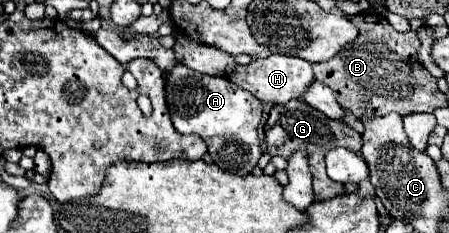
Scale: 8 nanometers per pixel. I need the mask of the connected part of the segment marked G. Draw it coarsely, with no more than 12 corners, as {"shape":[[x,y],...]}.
{"shape":[[273,105],[265,143],[289,159],[307,151],[313,185],[327,149],[361,149],[361,135],[305,105]]}

